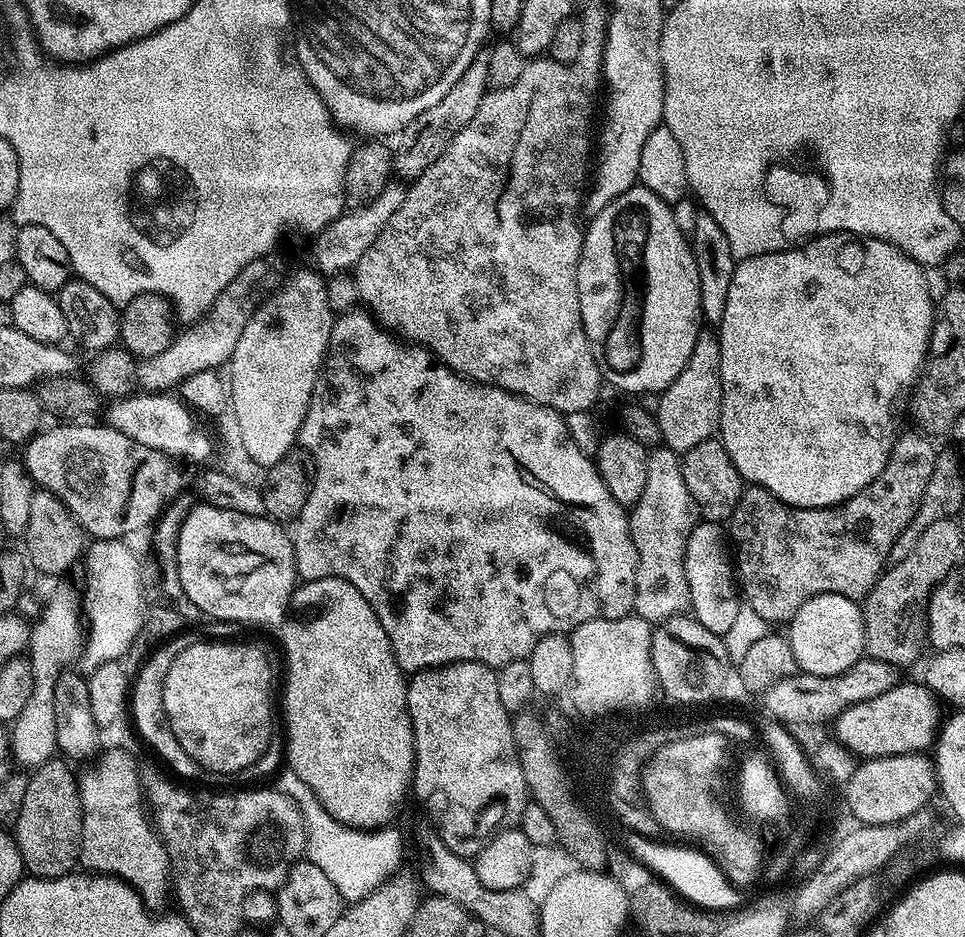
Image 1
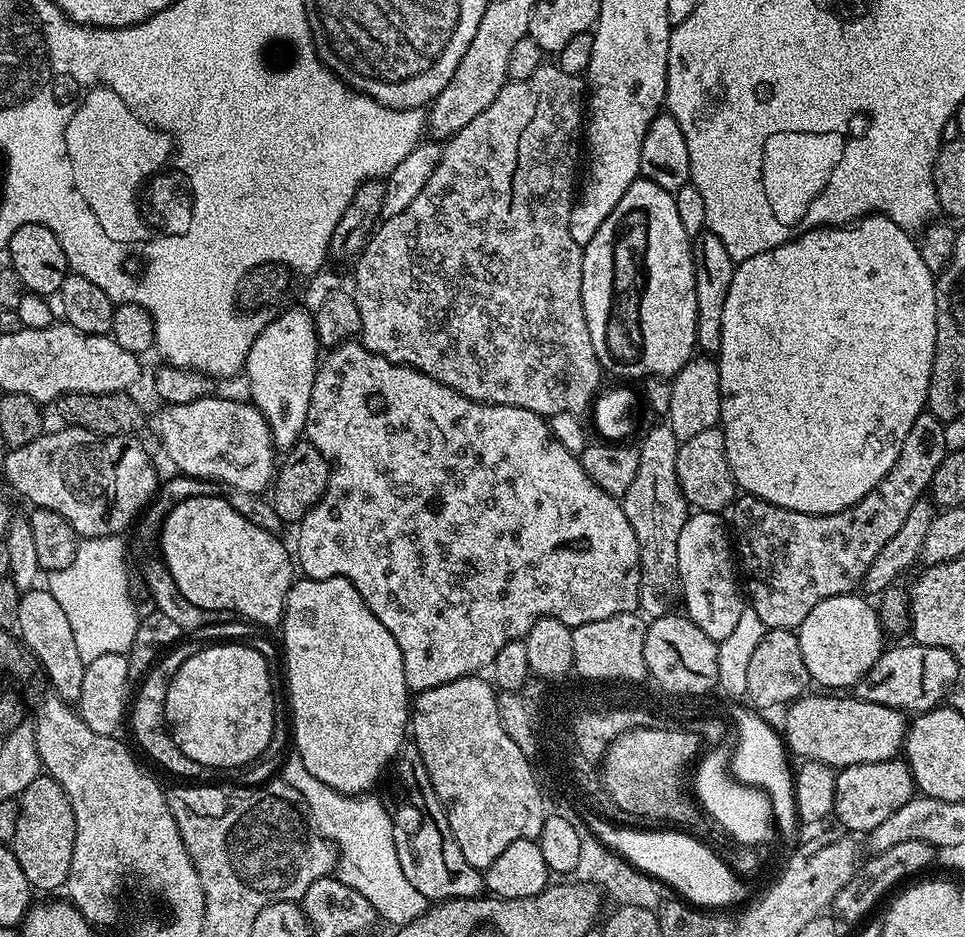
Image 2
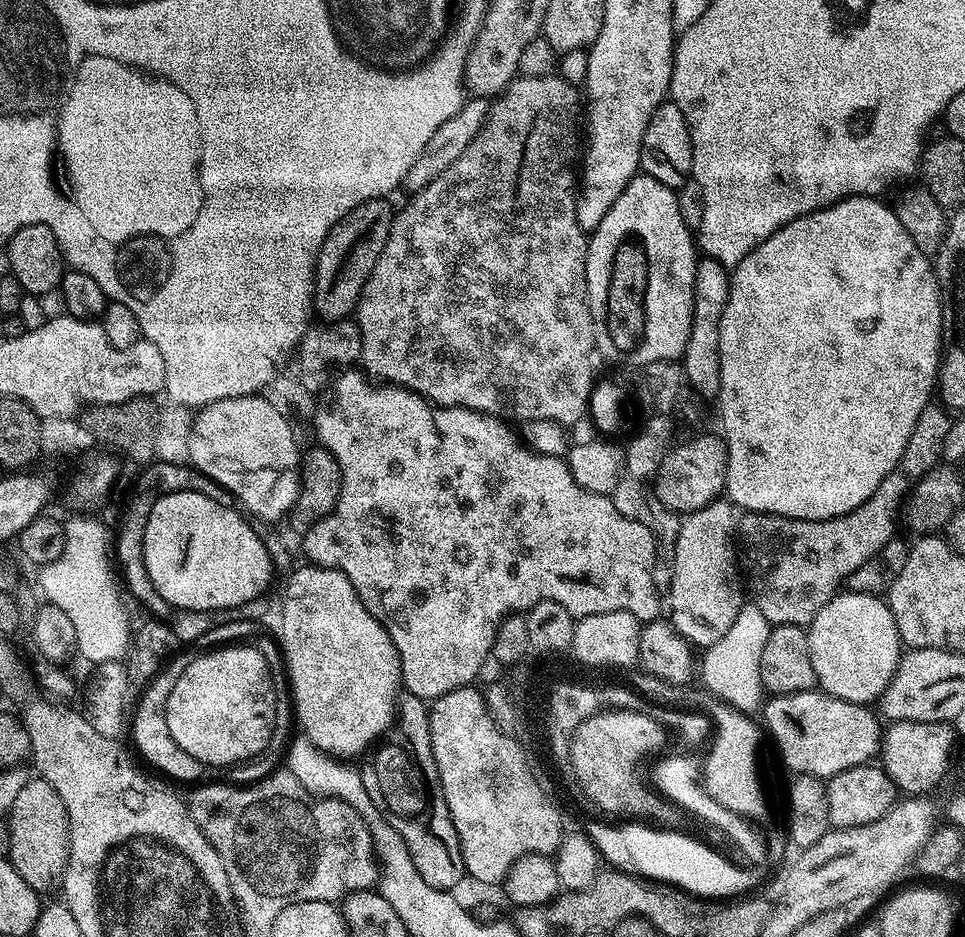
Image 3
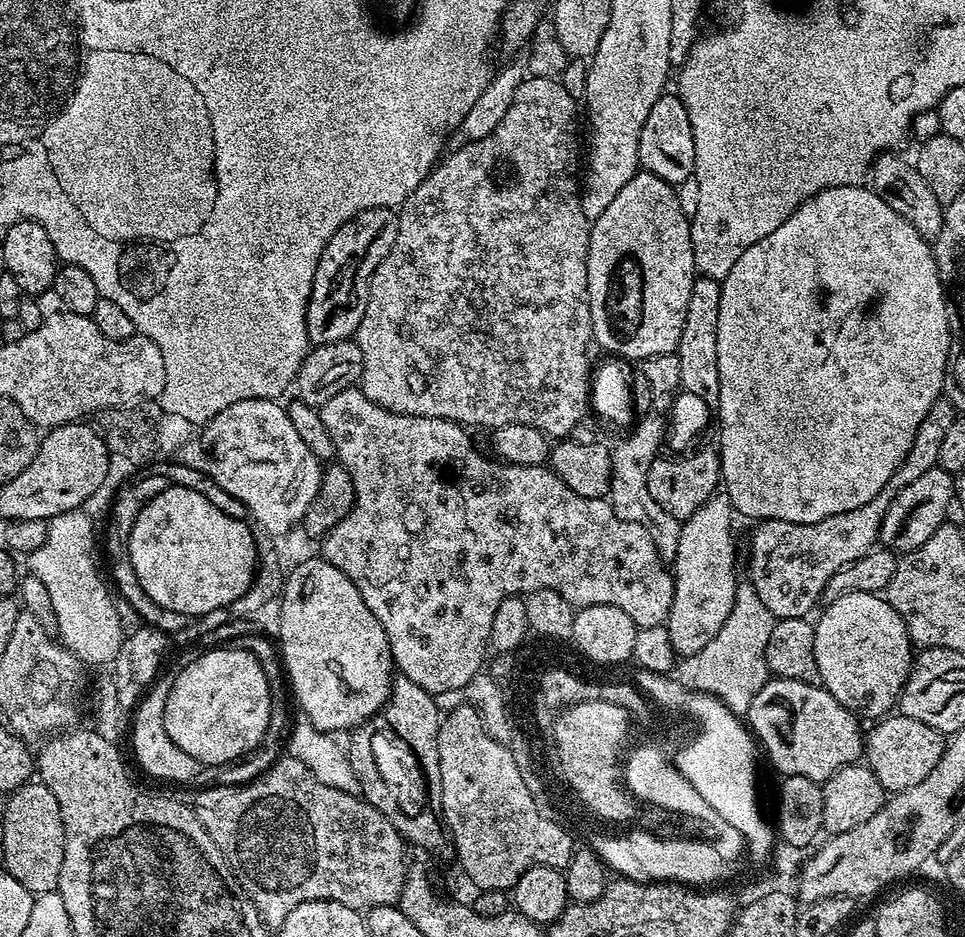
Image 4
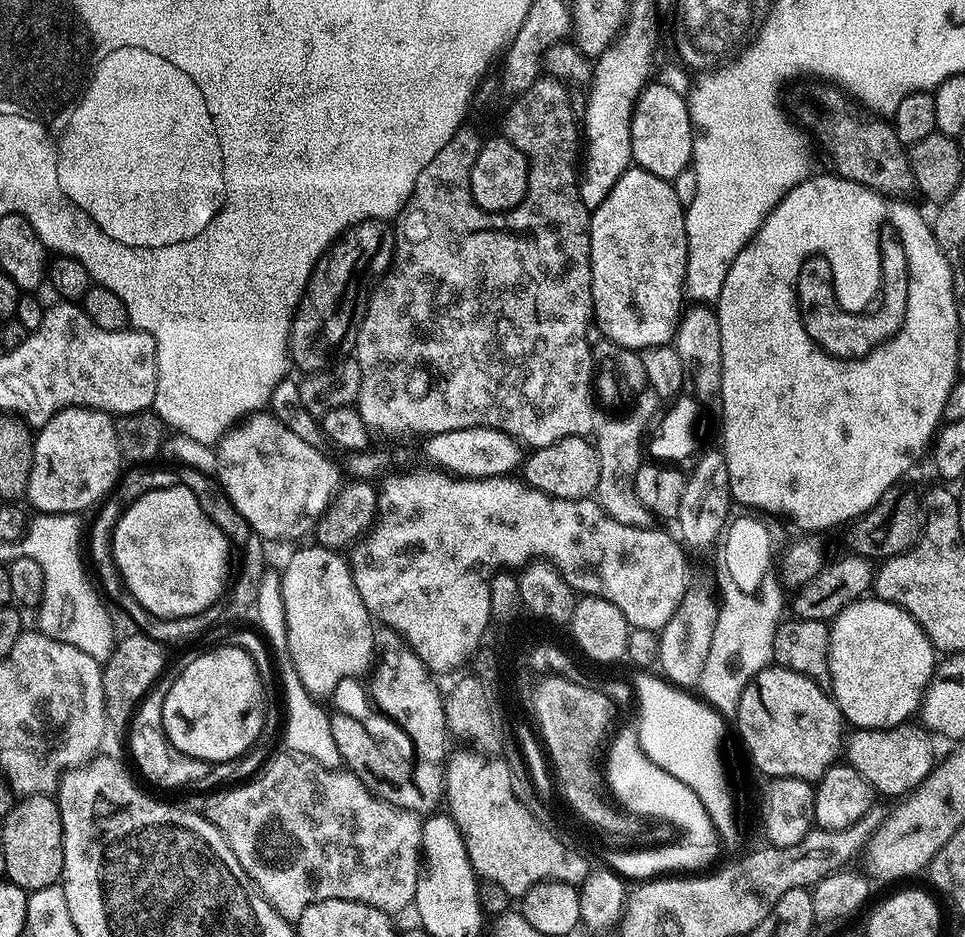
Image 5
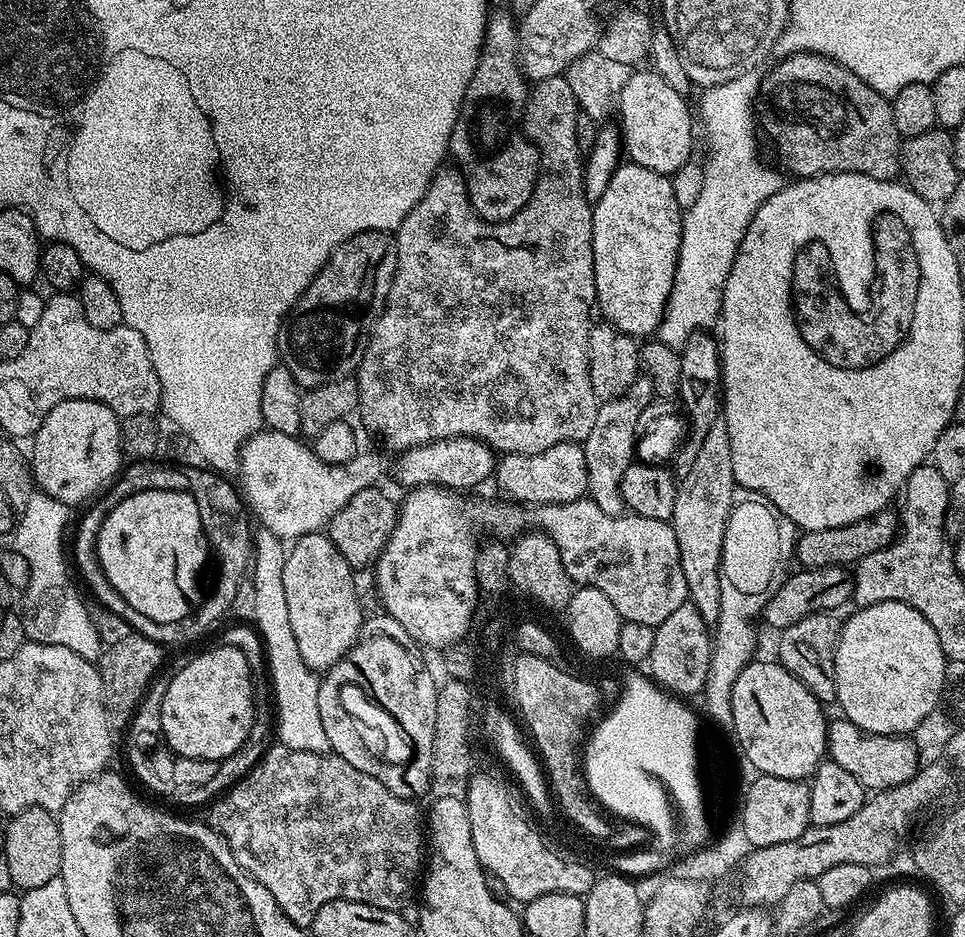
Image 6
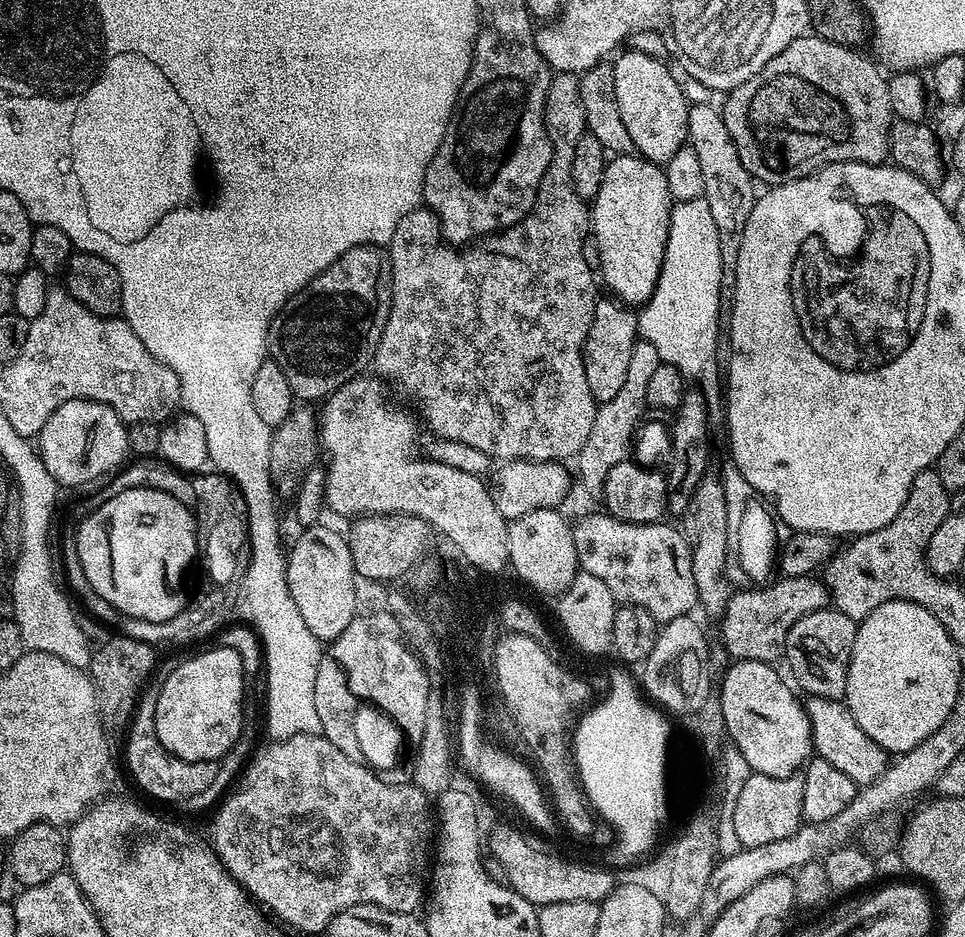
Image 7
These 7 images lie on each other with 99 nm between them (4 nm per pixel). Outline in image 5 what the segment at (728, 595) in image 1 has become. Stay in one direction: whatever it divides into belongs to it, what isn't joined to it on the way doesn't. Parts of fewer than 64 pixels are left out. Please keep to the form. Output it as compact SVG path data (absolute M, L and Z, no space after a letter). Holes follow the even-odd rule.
M706 589L689 590L682 598L678 610L674 610L674 618L666 622L658 635L660 638L659 671L665 680L679 685L683 689L691 689L699 685L702 666L706 666L706 654L710 654L710 641L714 639L714 622L718 618L718 596L715 591Z

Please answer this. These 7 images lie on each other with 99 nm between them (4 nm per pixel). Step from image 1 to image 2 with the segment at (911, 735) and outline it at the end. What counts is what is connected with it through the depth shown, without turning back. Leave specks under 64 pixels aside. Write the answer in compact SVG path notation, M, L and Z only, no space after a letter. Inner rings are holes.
M805 694L787 705L782 736L793 757L817 760L837 770L901 755L906 716L890 706L860 700L855 694Z

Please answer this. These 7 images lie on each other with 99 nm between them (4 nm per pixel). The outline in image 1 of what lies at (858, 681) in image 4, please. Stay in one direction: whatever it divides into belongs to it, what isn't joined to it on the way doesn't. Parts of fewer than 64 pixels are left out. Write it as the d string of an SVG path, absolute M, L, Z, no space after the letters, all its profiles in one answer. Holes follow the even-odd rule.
M818 594L810 602L802 602L798 614L787 625L786 635L790 650L794 650L797 669L815 676L842 674L864 651L864 613L857 601L842 594Z

